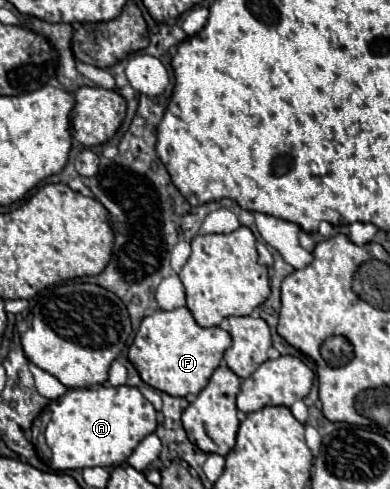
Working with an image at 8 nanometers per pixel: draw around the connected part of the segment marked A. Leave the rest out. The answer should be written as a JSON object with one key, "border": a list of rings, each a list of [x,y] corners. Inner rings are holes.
{"border":[[[130,385],[68,389],[66,395],[50,403],[50,411],[52,421],[46,427],[46,443],[52,449],[50,467],[56,471],[120,465],[158,425],[154,405]]]}

